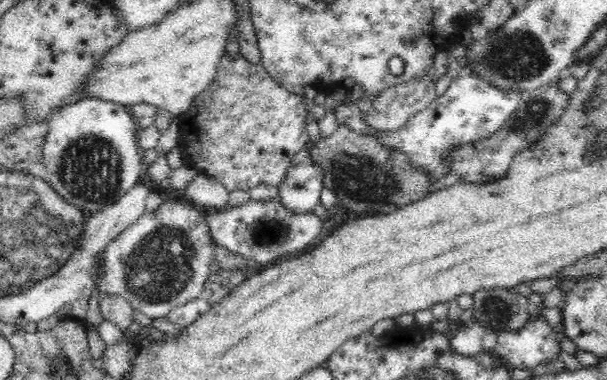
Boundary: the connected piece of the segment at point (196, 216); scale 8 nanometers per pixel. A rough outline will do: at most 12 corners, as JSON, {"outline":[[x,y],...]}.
{"outline":[[170,198],[106,246],[96,293],[160,319],[200,297],[216,247]]}

